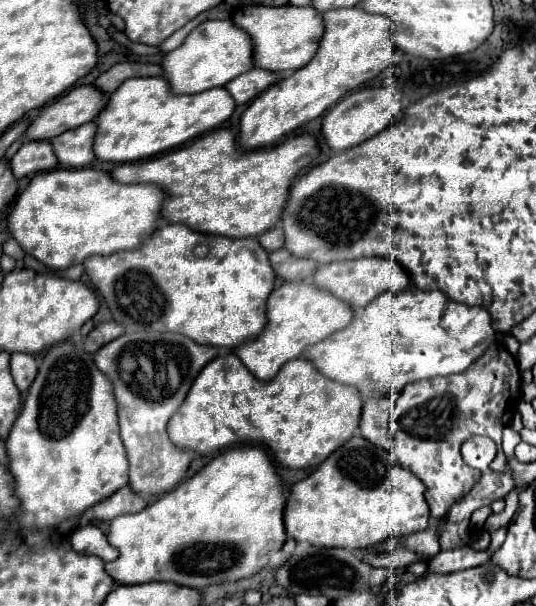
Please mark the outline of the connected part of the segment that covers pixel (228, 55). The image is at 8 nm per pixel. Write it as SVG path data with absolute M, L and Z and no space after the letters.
M229 19L205 21L197 25L177 49L163 55L161 67L175 95L185 95L185 93L193 95L205 89L223 87L237 75L253 69L251 41L249 41L249 35L239 27L235 27Z

